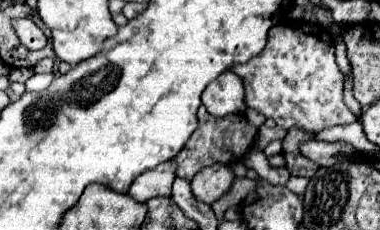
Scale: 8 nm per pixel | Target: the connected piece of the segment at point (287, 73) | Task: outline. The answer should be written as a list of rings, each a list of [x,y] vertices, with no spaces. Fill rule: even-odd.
[[[293,22],[293,24],[273,26],[269,30],[269,40],[263,52],[245,64],[233,66],[233,72],[241,76],[245,84],[245,104],[261,112],[265,118],[273,118],[277,126],[285,130],[301,128],[305,132],[321,132],[337,124],[355,122],[358,117],[353,112],[349,112],[349,108],[343,102],[343,72],[335,62],[335,44],[331,40],[331,34],[325,34],[325,32],[329,30],[319,24],[311,26],[311,22]]]

